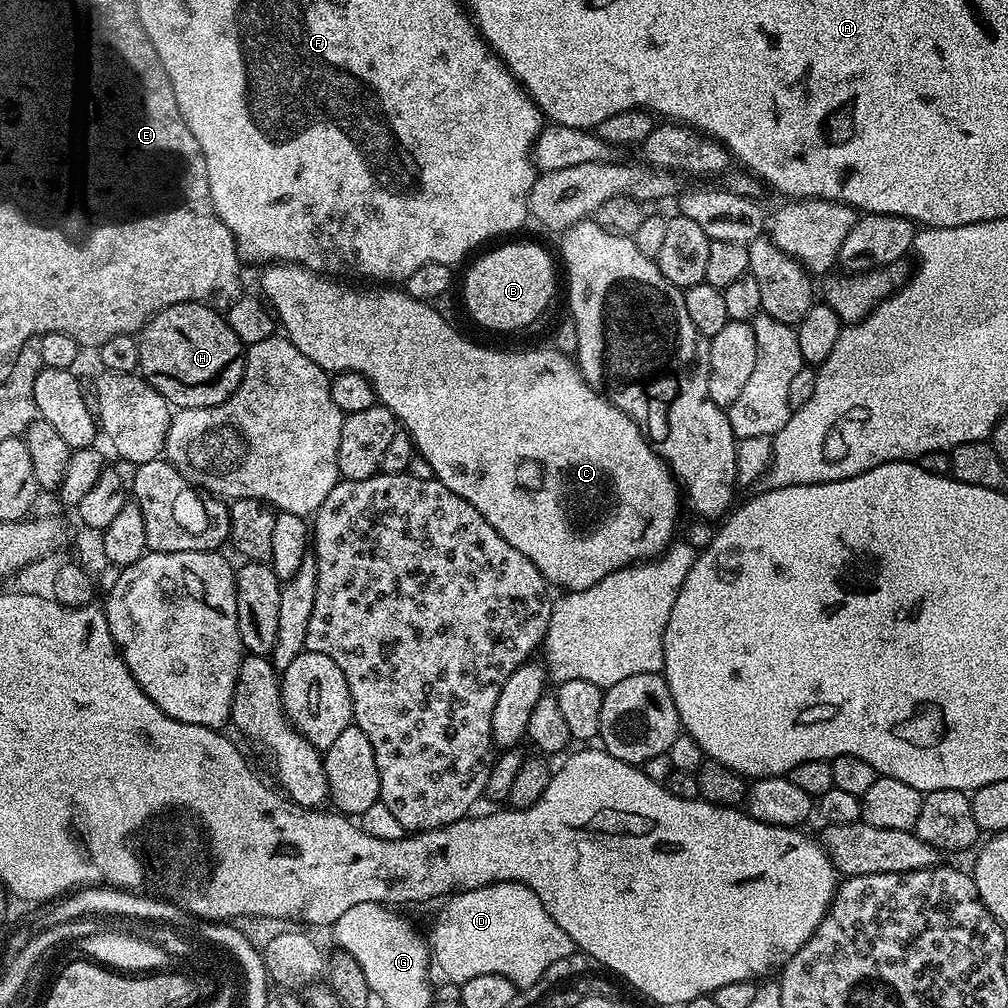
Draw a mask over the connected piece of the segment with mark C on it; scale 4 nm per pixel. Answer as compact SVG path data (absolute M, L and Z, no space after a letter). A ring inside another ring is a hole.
M273 262L263 269L260 276L260 288L263 299L270 305L283 335L310 362L324 369L329 374L338 372L357 372L365 376L374 386L376 399L384 407L392 411L403 431L408 433L417 453L426 458L432 467L432 475L442 482L458 498L466 498L518 554L526 554L530 562L544 575L549 585L560 587L560 590L577 592L586 590L606 578L619 568L627 568L631 564L641 561L651 561L659 556L676 535L676 519L682 508L682 489L667 464L660 459L660 455L652 449L652 445L640 431L639 426L622 410L618 410L604 396L598 395L584 380L577 361L571 355L564 355L552 346L547 348L532 348L529 352L495 352L492 348L479 348L471 344L460 332L455 332L438 313L431 303L410 298L408 293L398 290L395 296L364 296L360 288L341 288L341 281L329 278L321 273L312 272L309 268L301 268L298 264L281 264Z

